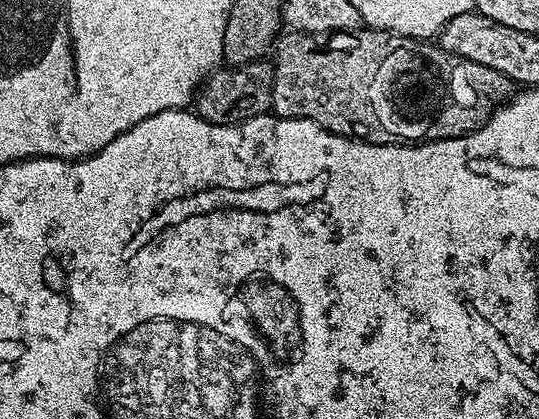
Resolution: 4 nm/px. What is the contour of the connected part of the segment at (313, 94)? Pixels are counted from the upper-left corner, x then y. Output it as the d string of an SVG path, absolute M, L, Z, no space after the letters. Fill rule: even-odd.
M363 28L340 34L331 34L325 39L323 46L314 46L315 35L301 32L286 32L277 39L272 50L272 81L270 83L270 104L273 113L280 118L307 118L316 125L330 130L334 134L345 134L359 142L371 142L377 146L396 146L399 144L421 144L439 142L441 138L458 138L462 134L470 134L486 125L495 110L503 105L515 93L516 83L508 76L480 64L476 60L468 60L459 54L453 54L440 44L431 44L426 40L405 38L403 34L393 34L387 30L371 30Z

